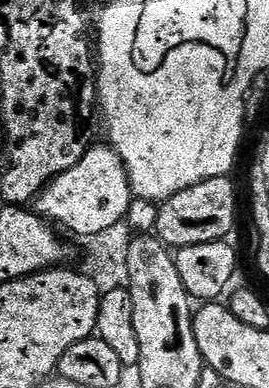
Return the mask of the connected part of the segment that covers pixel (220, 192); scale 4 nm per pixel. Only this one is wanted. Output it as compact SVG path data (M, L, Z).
M227 175L214 177L198 185L190 185L190 189L182 189L182 193L174 193L174 197L165 199L159 204L155 234L169 249L227 240L228 234L236 227L236 214L240 211L240 199L232 181Z

